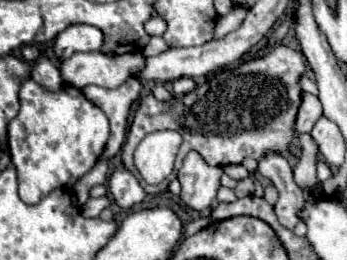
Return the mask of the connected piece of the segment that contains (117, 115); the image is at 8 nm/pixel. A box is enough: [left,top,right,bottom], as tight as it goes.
[82,80,142,160]

